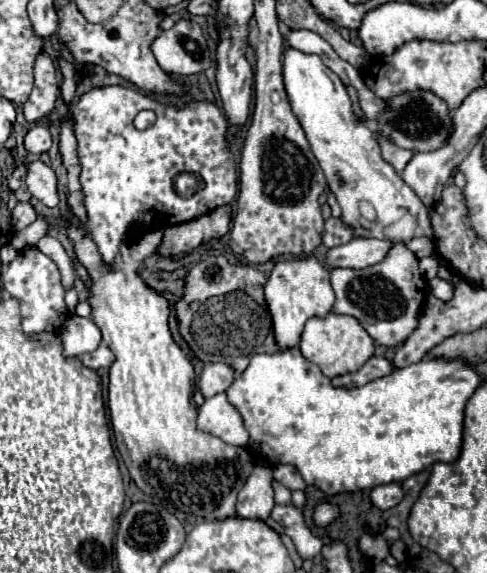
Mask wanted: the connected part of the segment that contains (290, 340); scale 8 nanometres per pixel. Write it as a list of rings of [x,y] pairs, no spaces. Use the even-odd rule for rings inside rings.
[[[315,256],[277,262],[265,284],[265,300],[273,318],[277,344],[281,348],[293,348],[299,344],[305,322],[311,316],[325,316],[333,308],[335,294],[329,284],[329,270]]]

